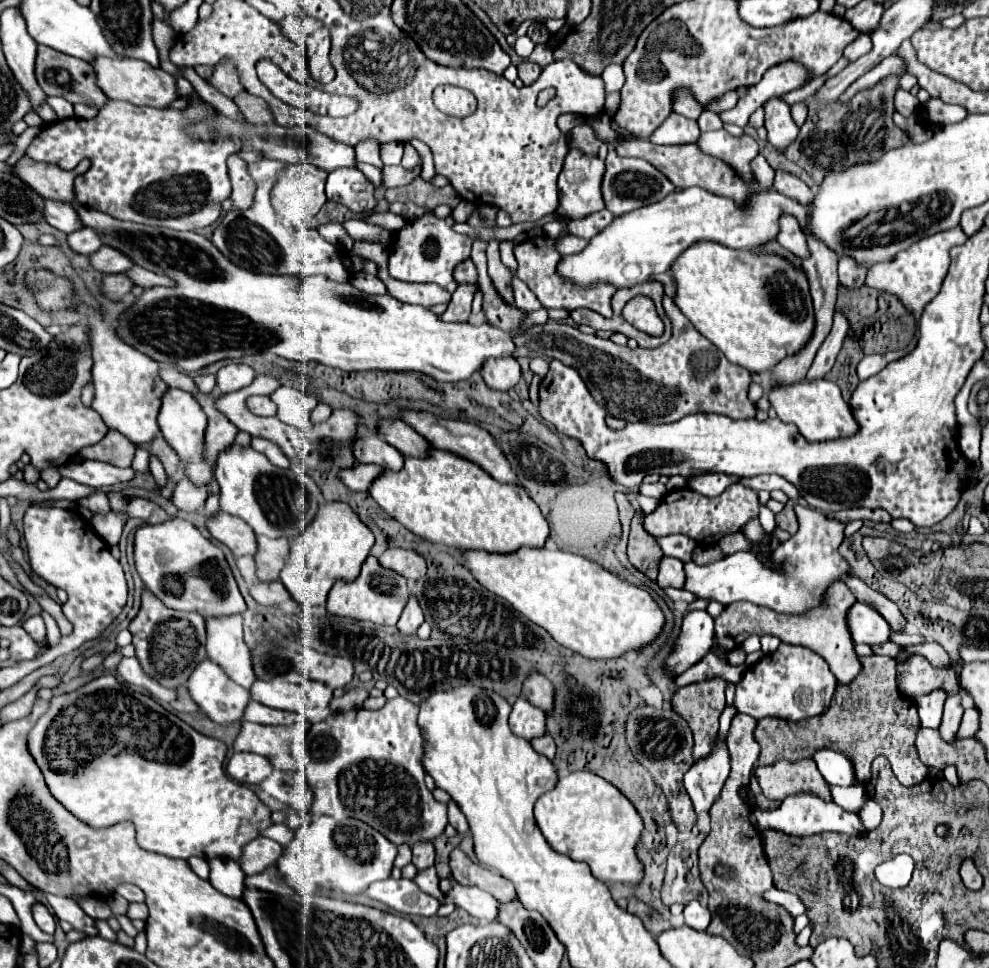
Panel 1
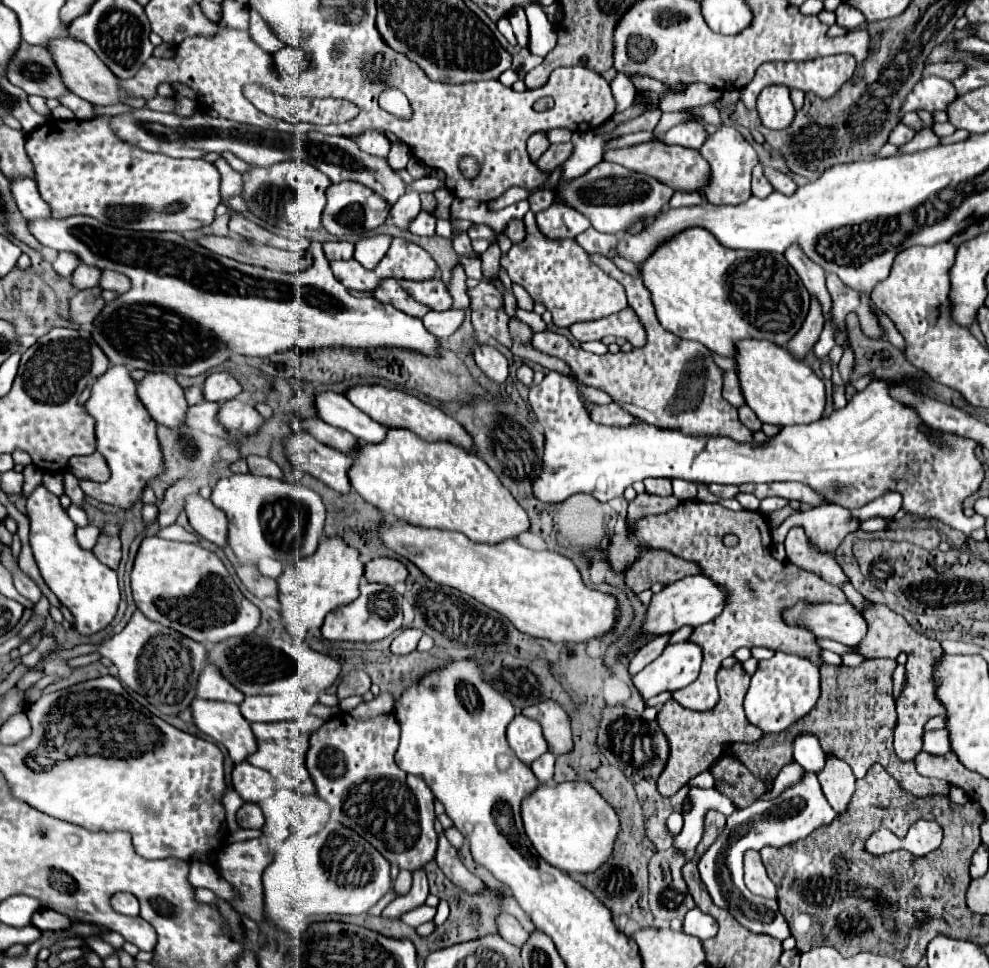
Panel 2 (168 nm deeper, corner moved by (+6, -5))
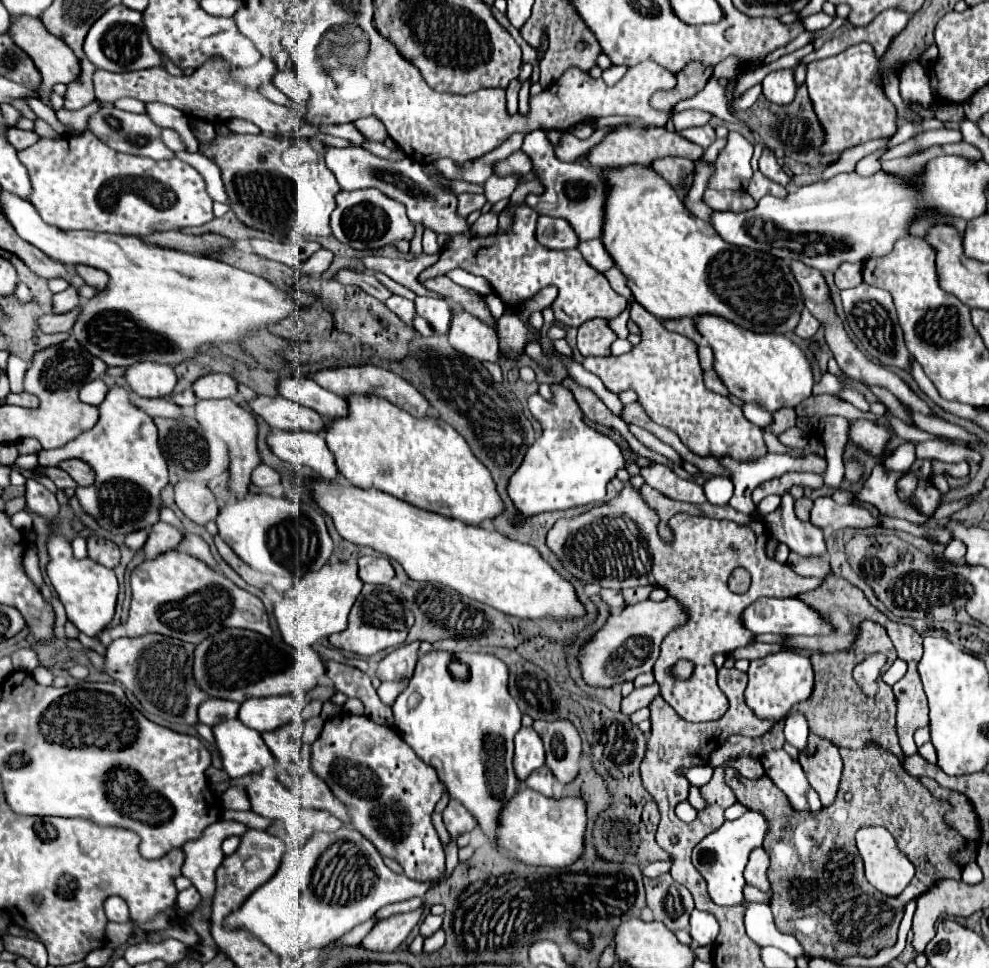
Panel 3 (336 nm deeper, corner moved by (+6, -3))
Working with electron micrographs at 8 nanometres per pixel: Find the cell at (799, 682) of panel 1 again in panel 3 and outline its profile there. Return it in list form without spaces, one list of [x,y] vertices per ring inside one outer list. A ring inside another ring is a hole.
[[[782,650],[750,662],[746,702],[760,718],[780,720],[796,702],[802,702],[812,694],[812,686],[814,686],[814,670],[810,666],[810,658]]]

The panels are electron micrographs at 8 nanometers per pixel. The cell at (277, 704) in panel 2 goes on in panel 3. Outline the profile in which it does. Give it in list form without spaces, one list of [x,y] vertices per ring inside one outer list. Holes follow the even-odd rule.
[[[268,696],[250,698],[242,702],[238,718],[244,726],[258,732],[272,732],[288,724],[296,714],[300,714],[306,700],[296,700],[294,696]]]

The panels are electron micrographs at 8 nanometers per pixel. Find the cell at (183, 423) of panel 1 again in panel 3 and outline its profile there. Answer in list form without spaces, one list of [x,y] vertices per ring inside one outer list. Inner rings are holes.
[[[136,362],[126,370],[126,382],[138,396],[164,398],[170,396],[176,386],[176,374],[172,366],[158,362]]]

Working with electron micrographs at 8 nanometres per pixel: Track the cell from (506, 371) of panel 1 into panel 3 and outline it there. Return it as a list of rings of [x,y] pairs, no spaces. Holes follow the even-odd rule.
[[[452,308],[448,340],[450,340],[450,346],[454,346],[454,350],[458,350],[470,358],[476,358],[480,362],[498,362],[498,338],[494,338],[494,328],[486,326],[480,318],[472,316],[470,312],[466,312],[462,308]]]

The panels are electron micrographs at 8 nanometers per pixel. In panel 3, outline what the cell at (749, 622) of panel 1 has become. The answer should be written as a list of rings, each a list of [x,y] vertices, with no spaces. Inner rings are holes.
[[[624,486],[622,492],[610,502],[594,506],[580,516],[558,520],[546,536],[546,546],[556,554],[560,564],[584,584],[600,584],[602,588],[612,588],[612,590],[626,590],[626,588],[650,584],[650,586],[658,586],[666,590],[668,596],[678,600],[678,604],[686,610],[688,620],[684,626],[674,628],[664,638],[660,656],[654,664],[654,678],[660,686],[660,696],[678,712],[678,716],[682,716],[688,722],[710,722],[710,720],[718,720],[728,710],[728,698],[716,684],[716,666],[712,662],[712,656],[718,652],[728,654],[740,646],[748,646],[750,640],[754,638],[754,634],[750,634],[740,622],[742,610],[750,606],[758,596],[796,596],[802,592],[814,590],[822,580],[798,576],[786,564],[778,564],[776,560],[766,558],[764,544],[770,535],[764,522],[752,522],[748,528],[742,528],[730,520],[690,516],[680,512],[680,514],[674,514],[668,524],[674,530],[674,544],[664,544],[660,540],[656,530],[658,514],[644,502],[638,488]],[[742,566],[750,572],[752,584],[748,592],[734,594],[728,588],[728,578],[734,568],[742,568]],[[678,660],[688,660],[694,664],[694,672],[690,678],[682,680],[672,674],[672,668]]]

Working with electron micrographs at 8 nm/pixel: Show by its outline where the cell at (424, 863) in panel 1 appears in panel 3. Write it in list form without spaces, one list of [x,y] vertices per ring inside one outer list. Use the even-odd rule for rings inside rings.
[[[422,908],[418,912],[398,914],[394,918],[386,918],[386,922],[378,922],[362,940],[362,948],[372,952],[394,952],[418,924],[420,914]]]

